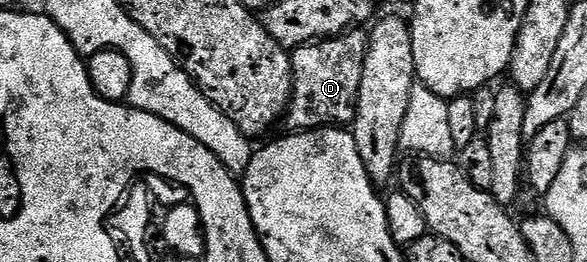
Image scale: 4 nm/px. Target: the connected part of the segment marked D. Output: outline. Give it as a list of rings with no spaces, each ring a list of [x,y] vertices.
[[[353,27],[337,37],[325,37],[311,45],[291,50],[292,102],[288,104],[286,122],[292,131],[348,127],[356,120],[356,104],[362,87],[362,71],[368,54],[369,34]]]

